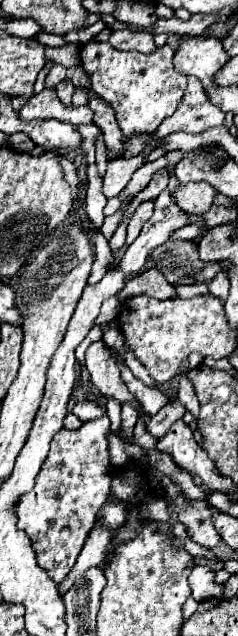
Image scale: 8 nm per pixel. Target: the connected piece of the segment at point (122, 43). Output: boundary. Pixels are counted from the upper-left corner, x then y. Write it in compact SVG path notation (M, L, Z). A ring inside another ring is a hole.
M122 29L114 31L110 37L110 45L120 51L138 51L138 53L154 53L158 51L158 45L152 39L152 33L146 31L132 31Z

